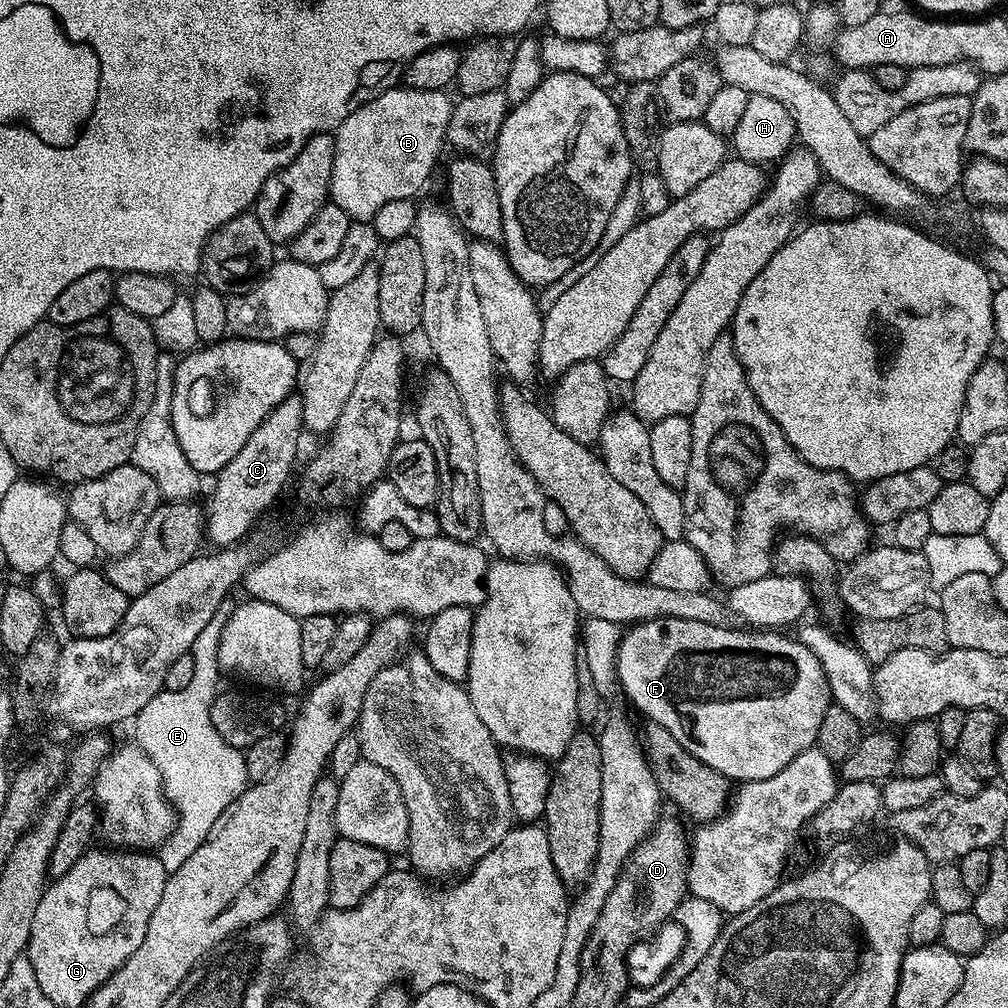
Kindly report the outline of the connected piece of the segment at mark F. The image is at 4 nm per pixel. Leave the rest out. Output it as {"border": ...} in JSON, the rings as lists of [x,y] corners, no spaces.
{"border":[[[660,616],[657,620],[642,620],[627,629],[623,633],[620,645],[617,648],[616,681],[619,691],[653,724],[662,726],[674,734],[674,738],[698,762],[710,766],[710,770],[718,770],[729,782],[747,782],[750,780],[761,780],[770,778],[782,770],[798,754],[802,754],[816,743],[818,726],[822,726],[822,714],[826,714],[830,703],[828,690],[828,679],[814,654],[805,646],[799,638],[792,640],[788,634],[777,634],[772,630],[744,630],[739,632],[733,626],[721,626],[718,624],[707,624],[706,622],[690,622],[686,618],[674,618],[673,616]]]}

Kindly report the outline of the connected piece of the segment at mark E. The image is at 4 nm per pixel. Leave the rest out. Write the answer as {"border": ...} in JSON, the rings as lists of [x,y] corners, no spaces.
{"border":[[[194,676],[187,687],[173,692],[159,692],[142,710],[136,715],[134,727],[136,727],[135,743],[140,749],[158,766],[158,774],[164,783],[164,797],[176,811],[176,828],[168,835],[166,842],[161,844],[158,855],[162,866],[167,872],[178,870],[202,842],[206,842],[206,834],[210,834],[210,826],[218,822],[218,814],[230,806],[244,793],[246,777],[244,774],[244,752],[239,748],[222,742],[222,734],[214,730],[210,722],[210,706],[218,694],[222,684],[222,676]]]}

